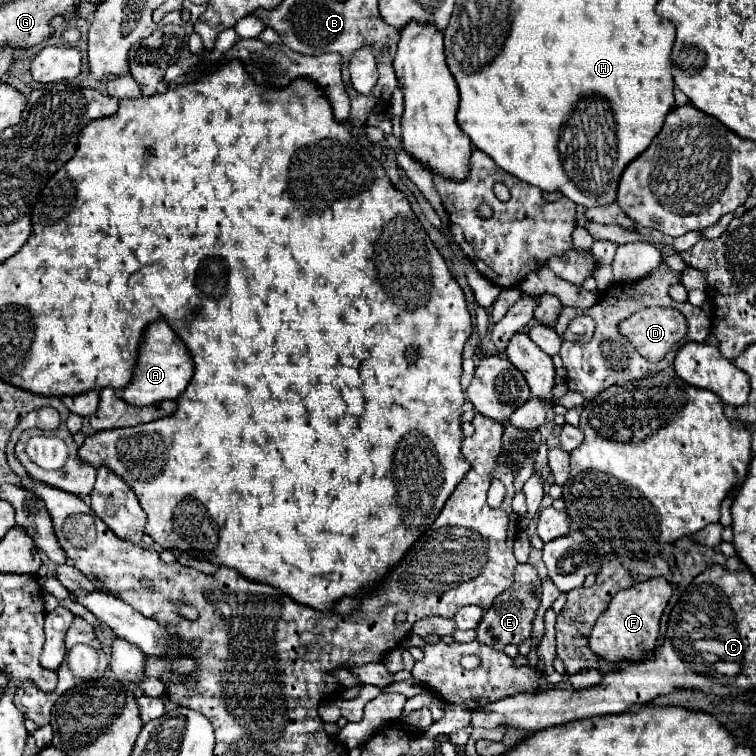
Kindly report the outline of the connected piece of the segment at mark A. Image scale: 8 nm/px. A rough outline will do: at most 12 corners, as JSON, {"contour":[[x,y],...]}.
{"contour":[[163,320],[143,332],[133,406],[177,400],[193,376],[185,344]]}

